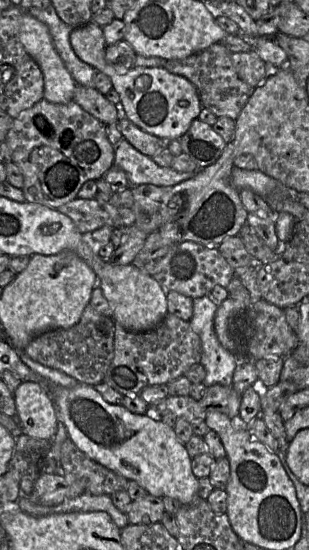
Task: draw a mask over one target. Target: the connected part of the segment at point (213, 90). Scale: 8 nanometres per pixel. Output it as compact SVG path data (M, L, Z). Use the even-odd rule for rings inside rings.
M218 42L184 59L167 60L163 67L173 74L185 77L196 87L203 108L217 117L236 120L250 98L252 88L237 75L231 54L223 43Z

